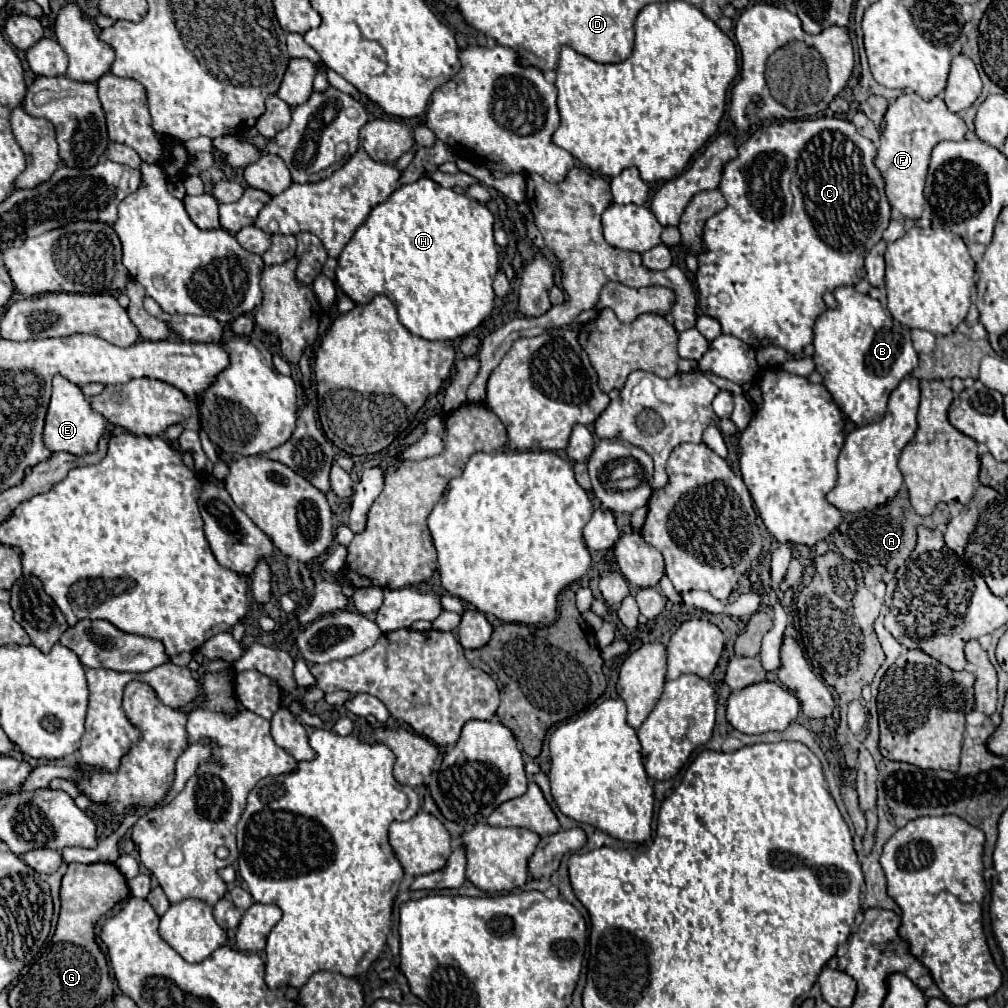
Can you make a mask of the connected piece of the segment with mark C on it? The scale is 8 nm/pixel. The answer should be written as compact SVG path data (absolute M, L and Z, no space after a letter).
M804 118L804 120L782 120L772 122L770 126L764 126L756 130L744 144L738 146L738 158L728 162L724 168L724 176L720 182L720 192L726 196L728 206L712 216L704 226L704 252L698 256L698 274L696 274L696 286L698 286L698 306L702 314L712 316L720 322L724 334L732 334L746 344L752 344L754 348L764 346L780 346L788 352L802 352L804 346L812 344L814 338L814 322L820 316L820 312L826 310L824 306L824 292L832 292L838 286L850 286L858 284L866 272L864 272L864 254L882 240L882 232L888 228L890 222L890 204L886 200L884 192L884 178L880 170L874 164L874 158L878 154L878 148L858 134L852 122L840 120L840 118Z

